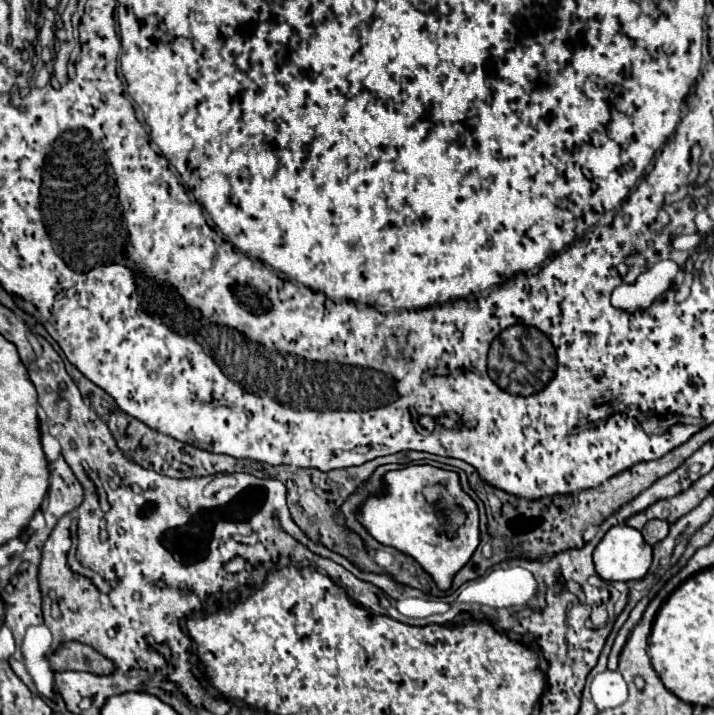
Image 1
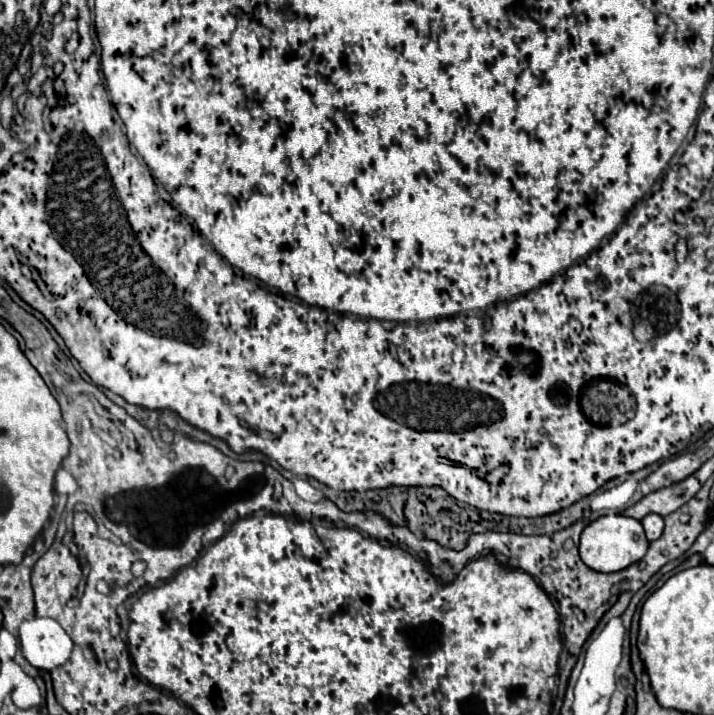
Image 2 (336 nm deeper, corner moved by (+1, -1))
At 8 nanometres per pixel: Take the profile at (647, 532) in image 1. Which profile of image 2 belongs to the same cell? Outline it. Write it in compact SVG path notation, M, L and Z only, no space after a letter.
M649 513L641 519L641 523L643 523L643 529L645 529L649 541L655 541L661 537L661 533L663 533L663 517L661 515Z

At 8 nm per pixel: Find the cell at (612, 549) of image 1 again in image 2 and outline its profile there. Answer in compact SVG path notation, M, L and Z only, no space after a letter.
M613 513L613 515L605 515L605 517L595 519L593 523L589 523L583 529L579 553L581 553L581 559L587 567L601 571L601 573L615 573L615 571L629 567L631 563L641 561L643 555L647 553L647 547L649 547L649 541L645 537L643 525L633 517Z

